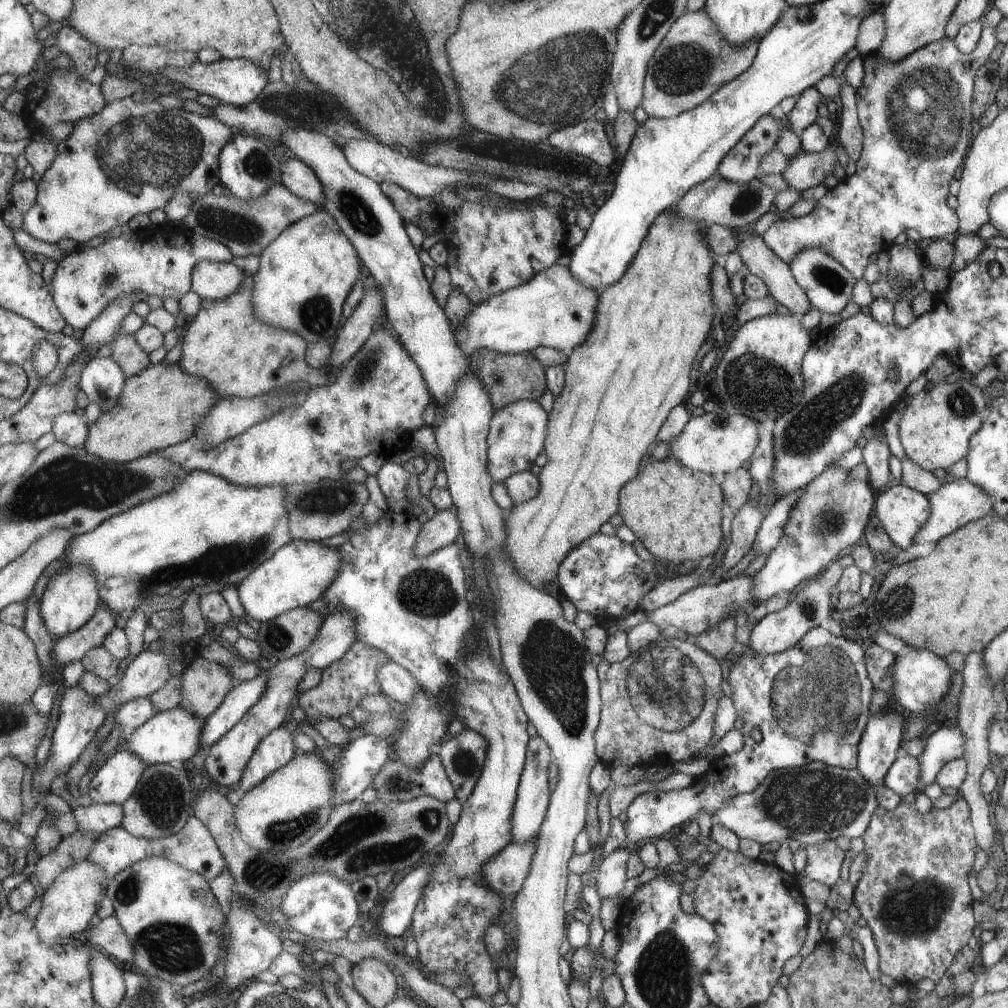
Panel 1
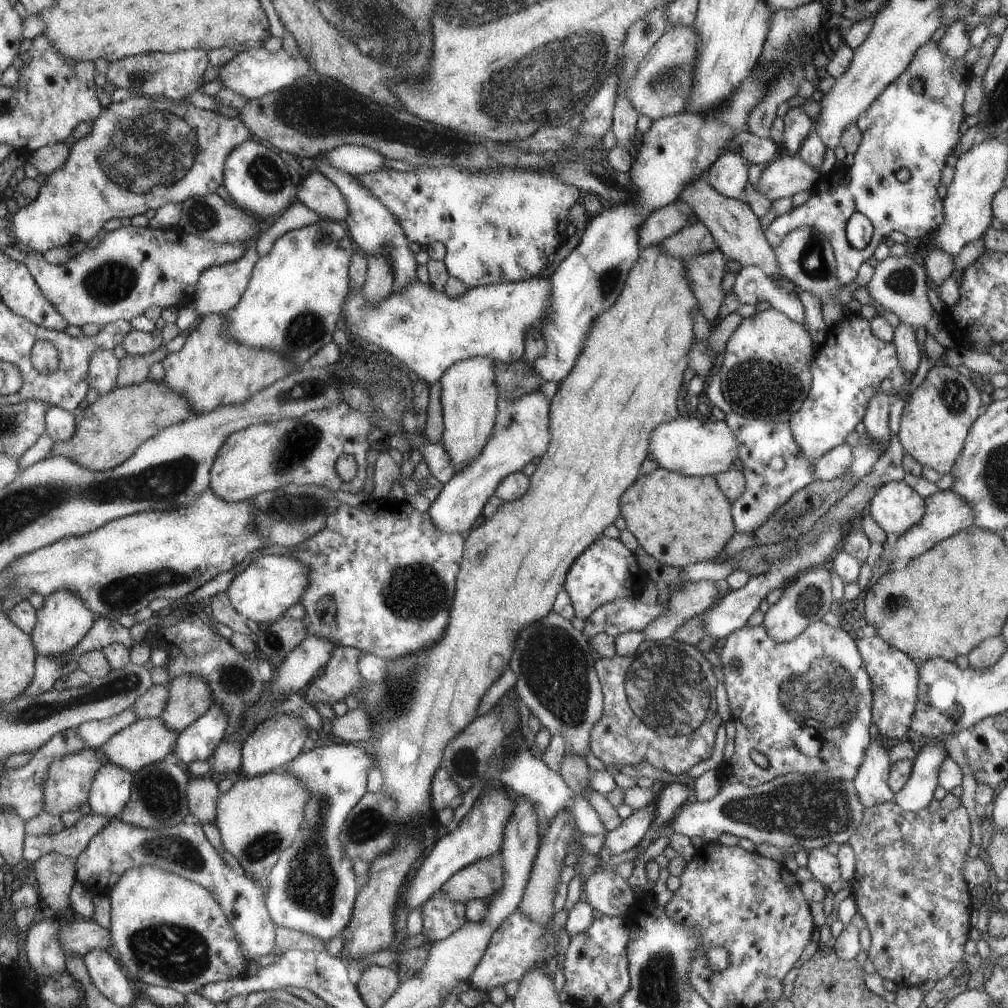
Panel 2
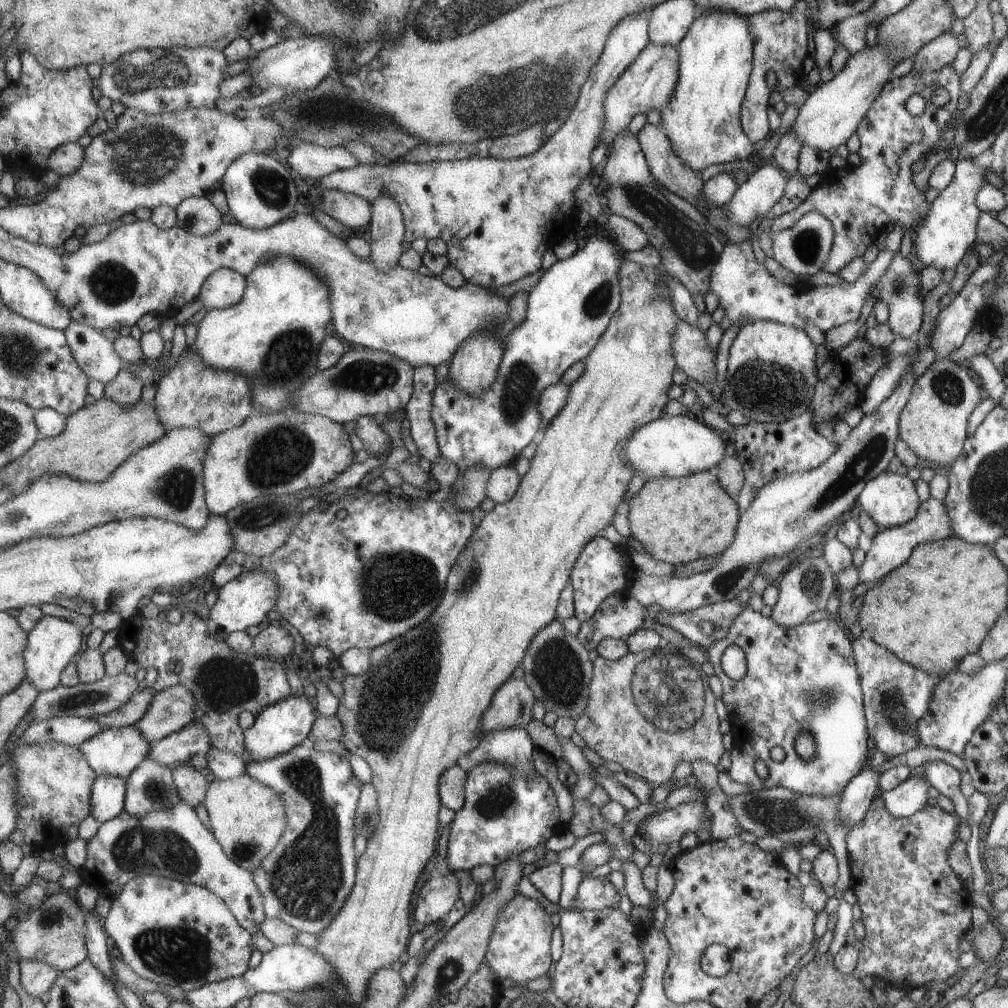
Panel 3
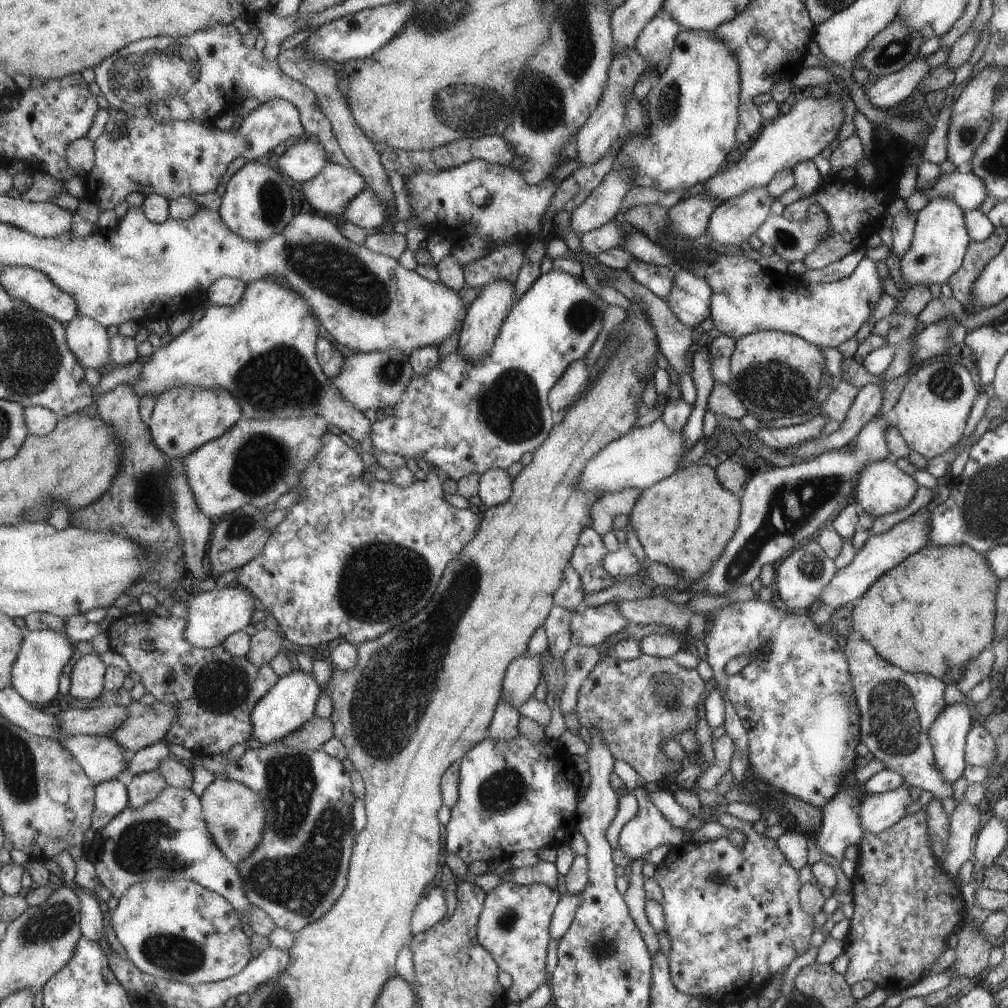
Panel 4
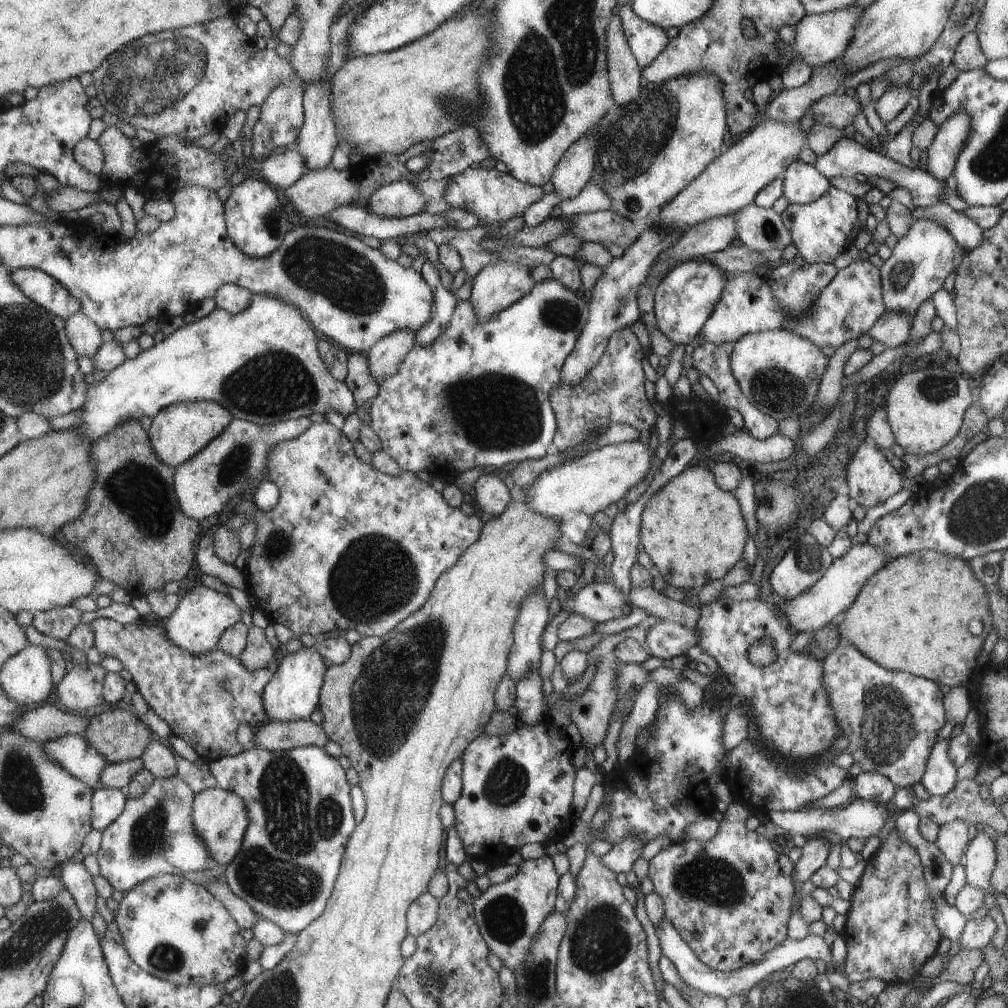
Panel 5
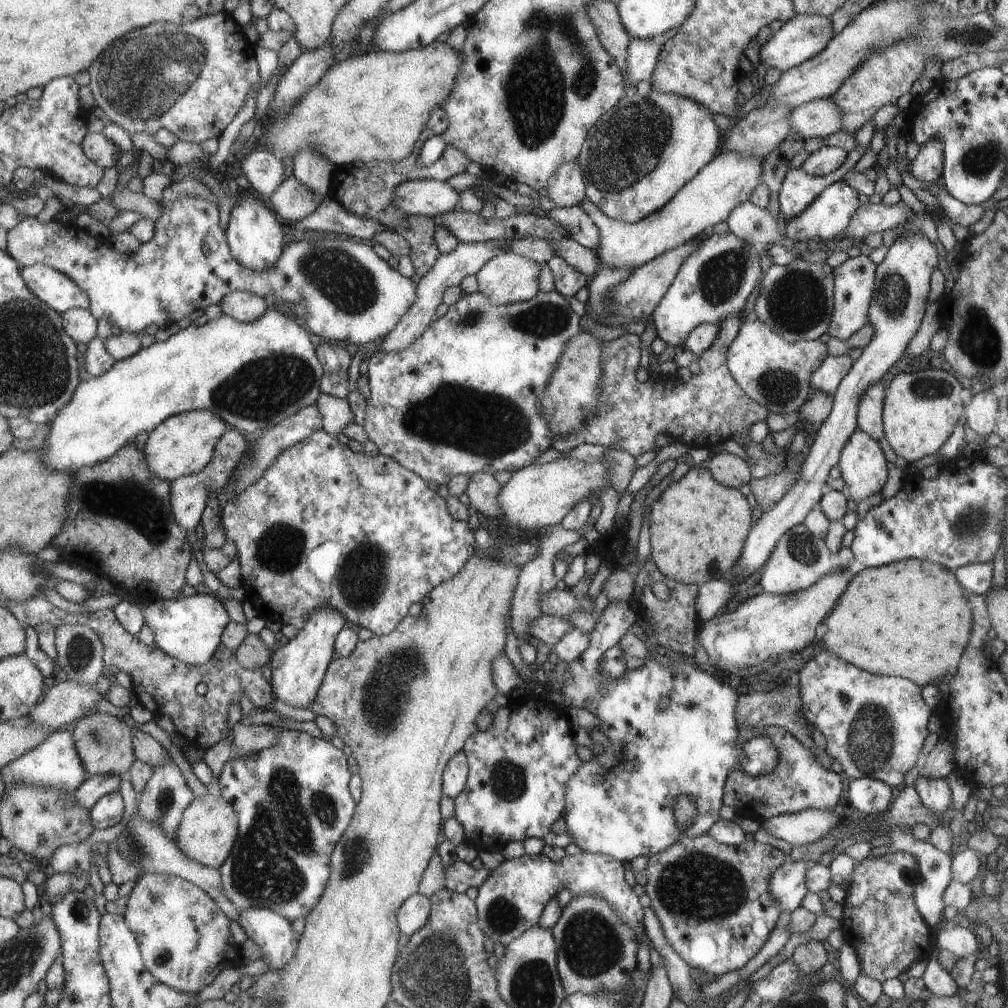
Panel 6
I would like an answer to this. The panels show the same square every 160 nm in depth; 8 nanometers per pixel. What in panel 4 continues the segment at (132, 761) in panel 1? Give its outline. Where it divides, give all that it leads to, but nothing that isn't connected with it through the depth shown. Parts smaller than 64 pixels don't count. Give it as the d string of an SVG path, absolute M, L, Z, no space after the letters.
M111 779L96 785L96 809L92 828L96 832L104 829L118 814L130 807L128 786L121 780Z

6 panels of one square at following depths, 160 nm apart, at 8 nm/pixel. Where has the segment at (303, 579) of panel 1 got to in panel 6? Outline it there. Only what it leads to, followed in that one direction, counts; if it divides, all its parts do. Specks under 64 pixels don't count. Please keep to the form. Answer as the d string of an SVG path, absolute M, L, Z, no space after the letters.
M198 592L195 595L179 599L160 599L150 602L152 605L144 610L147 625L155 636L156 642L167 654L191 665L202 665L214 657L215 652L222 643L222 636L226 626L230 624L230 611L217 595Z

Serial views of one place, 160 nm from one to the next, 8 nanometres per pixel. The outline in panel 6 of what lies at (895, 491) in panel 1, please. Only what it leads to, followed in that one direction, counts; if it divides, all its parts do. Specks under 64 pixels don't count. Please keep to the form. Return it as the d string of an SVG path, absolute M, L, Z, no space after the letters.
M858 430L843 445L837 465L848 486L847 496L862 507L867 497L879 494L887 480L887 462L877 441Z

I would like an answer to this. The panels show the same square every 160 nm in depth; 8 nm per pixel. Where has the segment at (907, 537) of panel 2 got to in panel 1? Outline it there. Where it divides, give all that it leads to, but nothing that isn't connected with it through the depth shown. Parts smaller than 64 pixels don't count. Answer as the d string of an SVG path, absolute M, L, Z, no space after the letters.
M965 478L954 479L949 483L942 483L942 486L931 495L930 499L931 515L922 525L922 529L915 534L912 543L921 545L924 543L938 543L941 538L947 537L947 534L965 526L971 521L978 520L991 513L992 505L987 494L984 494L975 484L968 482Z

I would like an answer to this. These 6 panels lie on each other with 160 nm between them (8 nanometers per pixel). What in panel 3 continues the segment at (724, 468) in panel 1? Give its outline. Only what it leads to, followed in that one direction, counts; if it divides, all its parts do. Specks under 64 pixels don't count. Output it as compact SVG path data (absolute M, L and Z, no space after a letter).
M684 414L655 419L642 426L624 446L624 462L635 471L651 477L684 477L716 468L725 457L725 443L712 427L695 421L694 415Z

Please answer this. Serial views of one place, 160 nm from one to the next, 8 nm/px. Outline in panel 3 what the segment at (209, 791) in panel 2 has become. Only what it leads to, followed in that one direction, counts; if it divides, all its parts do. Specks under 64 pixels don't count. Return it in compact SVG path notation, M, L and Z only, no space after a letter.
M190 763L175 766L174 781L183 801L191 803L195 808L203 804L210 788L209 780L203 771L197 770Z

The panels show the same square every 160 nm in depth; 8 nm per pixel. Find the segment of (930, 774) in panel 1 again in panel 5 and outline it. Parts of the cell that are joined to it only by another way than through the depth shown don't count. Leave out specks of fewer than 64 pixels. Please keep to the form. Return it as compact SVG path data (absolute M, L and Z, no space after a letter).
M855 799L848 806L841 808L817 808L816 810L800 811L772 811L765 812L765 816L771 821L779 832L779 841L788 842L794 834L800 834L806 838L811 838L811 834L819 832L831 832L842 838L843 842L848 838L861 838L866 840L872 835L876 835L883 824L887 811L884 804L876 803L872 800Z

